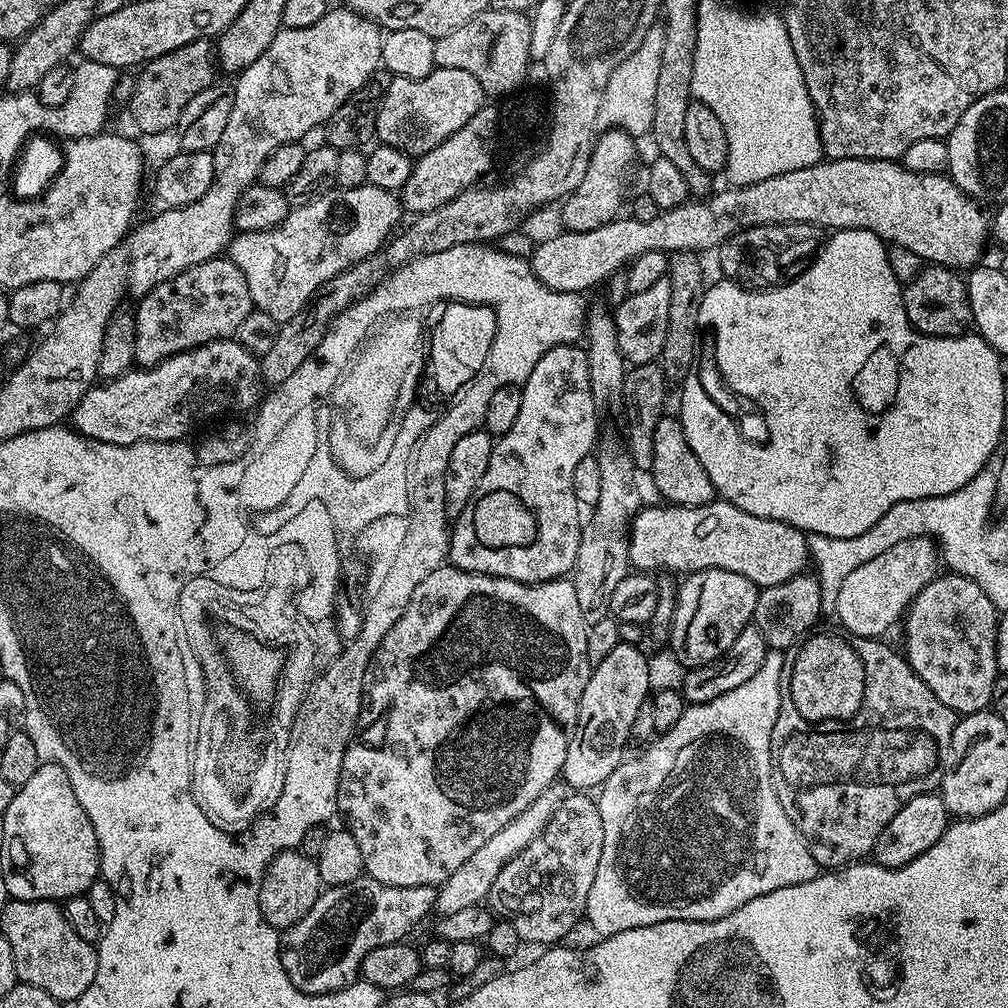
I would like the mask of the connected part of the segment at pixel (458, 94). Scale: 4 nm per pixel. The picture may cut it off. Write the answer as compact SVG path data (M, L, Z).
M437 68L426 78L402 78L392 76L386 87L383 89L384 97L375 109L376 114L376 135L375 139L382 144L388 144L394 150L402 150L407 156L418 158L434 146L438 146L450 134L462 130L462 126L470 118L478 114L481 107L486 104L486 93L483 86L474 78L474 74L466 74L466 70L454 70L453 68Z

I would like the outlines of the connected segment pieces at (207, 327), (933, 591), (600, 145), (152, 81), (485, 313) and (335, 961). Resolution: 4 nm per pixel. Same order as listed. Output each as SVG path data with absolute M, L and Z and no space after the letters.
M227 258L207 260L198 266L190 266L182 274L162 282L157 288L139 297L137 308L134 308L136 317L136 333L134 334L135 363L141 369L153 368L163 360L169 360L179 352L188 352L203 344L209 344L215 340L227 340L235 337L236 331L246 322L246 314L254 311L252 303L252 291L248 288L246 278L238 266Z
M938 574L912 599L906 615L902 620L904 628L903 655L909 666L934 690L934 698L938 702L946 702L950 710L958 714L983 712L991 705L992 687L996 684L998 669L996 667L996 621L998 609L990 598L986 598L986 590L965 576L955 574Z
M610 128L601 131L592 145L592 160L586 170L586 178L563 201L564 209L560 220L570 232L598 230L598 226L609 224L621 215L620 203L624 200L624 176L636 160L636 144L633 133L624 132L621 128Z
M202 39L178 46L178 50L170 54L147 61L139 72L140 77L135 77L132 96L126 102L126 108L137 130L152 136L155 132L171 133L175 129L182 110L186 110L186 102L190 102L190 98L194 98L194 94L202 89L209 88L217 79L218 64L214 59L213 45L207 39Z
M452 302L447 305L448 308L440 316L440 321L436 324L436 329L430 332L430 376L436 379L436 388L444 395L444 398L451 398L460 391L461 388L467 388L468 384L464 380L464 362L468 366L474 366L475 372L486 362L486 354L490 354L490 346L494 342L496 333L496 316L492 309L482 304L466 304L463 302Z
M367 874L342 886L325 887L308 913L294 922L294 926L283 929L280 937L280 957L286 974L290 974L290 982L311 996L337 992L355 984L361 975L360 967L367 952L378 946L403 941L407 937L404 935L428 911L431 913L435 909L436 893L437 889L433 886L386 886Z

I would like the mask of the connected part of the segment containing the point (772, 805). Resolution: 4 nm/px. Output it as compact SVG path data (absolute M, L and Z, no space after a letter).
M769 651L762 662L758 674L754 678L742 682L742 686L734 686L734 690L726 690L718 698L705 704L688 704L682 718L674 722L665 732L659 733L645 747L641 756L625 759L606 778L606 782L598 789L596 805L602 814L602 859L598 862L598 874L594 874L594 886L590 886L590 898L586 898L586 924L589 924L595 935L603 938L622 934L622 930L634 930L642 926L654 926L658 922L671 920L717 920L738 906L746 906L754 898L762 894L770 894L770 890L782 890L782 886L798 886L798 882L810 882L818 874L818 865L810 854L806 842L798 834L794 822L782 810L782 802L776 793L774 783L774 761L772 758L772 735L776 719L780 713L780 679L784 665L784 652Z

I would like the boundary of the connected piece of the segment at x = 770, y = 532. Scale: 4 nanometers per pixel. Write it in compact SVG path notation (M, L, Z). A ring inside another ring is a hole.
M719 498L693 508L641 507L632 518L628 542L628 562L633 569L652 574L655 568L669 568L679 574L691 574L717 568L750 578L757 589L778 586L801 575L809 567L808 541L805 533L786 522L758 518L738 510Z

